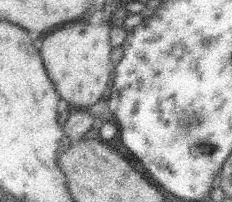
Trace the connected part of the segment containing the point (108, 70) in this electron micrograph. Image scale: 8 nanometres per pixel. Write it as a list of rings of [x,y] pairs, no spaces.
[[[86,19],[67,23],[47,34],[39,52],[45,70],[61,99],[66,100],[70,108],[94,108],[111,89],[114,65],[111,62],[111,42],[109,32],[113,25],[100,23],[92,25]]]

